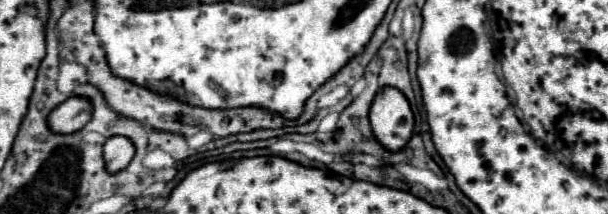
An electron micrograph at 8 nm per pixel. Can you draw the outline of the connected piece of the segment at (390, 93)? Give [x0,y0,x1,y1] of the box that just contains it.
[370,86,414,148]

